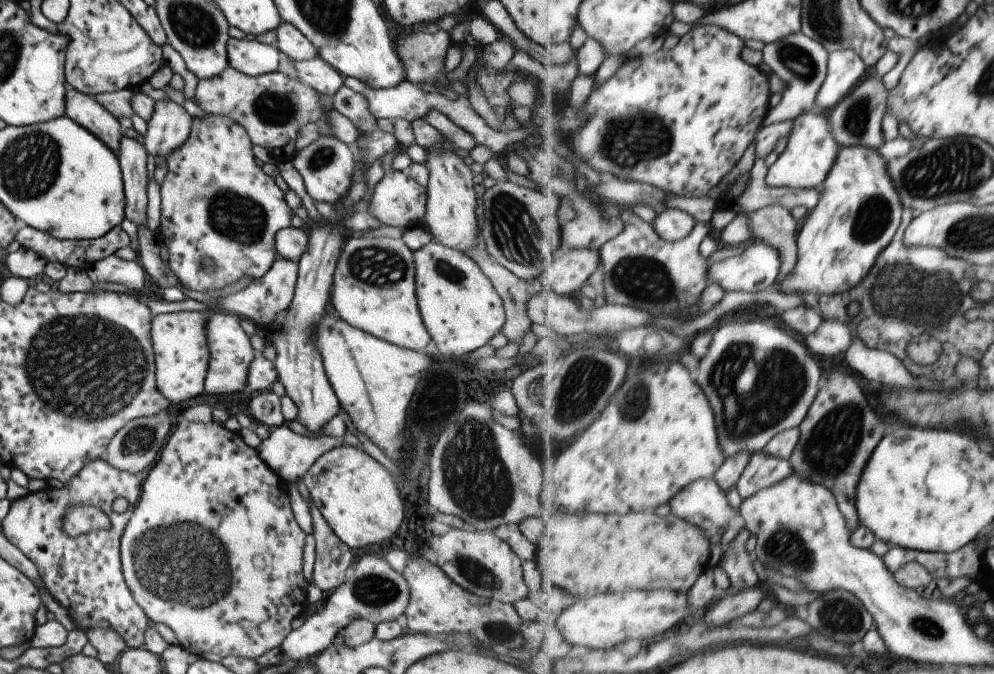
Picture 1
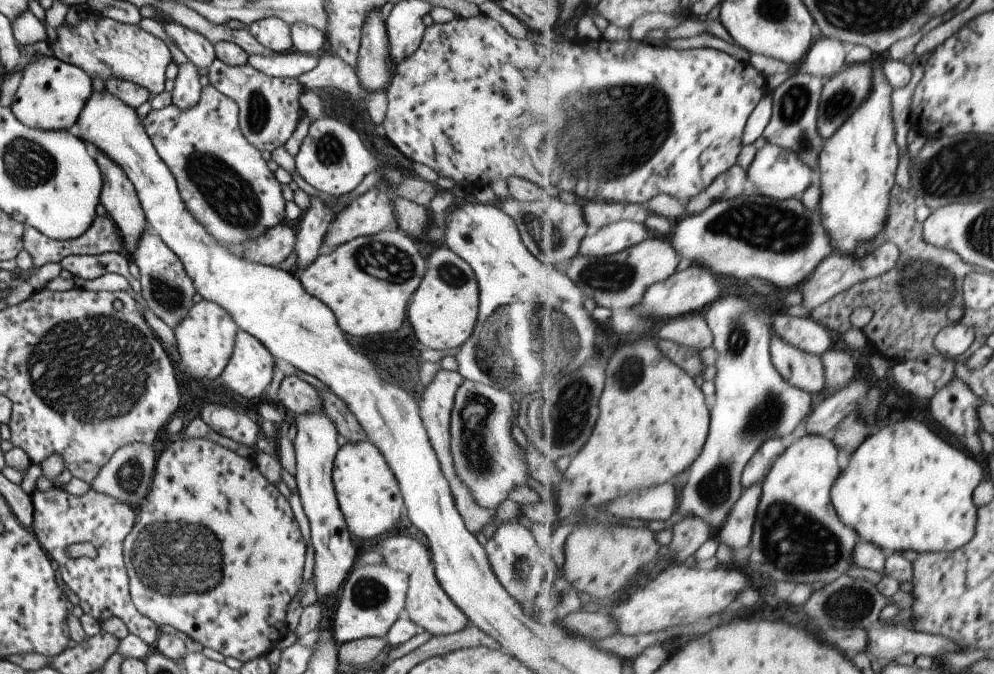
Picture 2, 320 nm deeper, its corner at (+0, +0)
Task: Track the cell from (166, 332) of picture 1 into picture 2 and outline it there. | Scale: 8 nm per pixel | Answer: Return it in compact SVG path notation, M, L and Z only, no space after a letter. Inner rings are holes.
M211 301L196 302L184 314L184 319L176 326L171 327L174 330L176 338L176 352L179 354L180 362L185 366L185 374L191 378L199 379L217 379L223 372L225 365L229 362L232 354L234 340L237 331L241 331L235 324L231 315L228 315L219 305Z

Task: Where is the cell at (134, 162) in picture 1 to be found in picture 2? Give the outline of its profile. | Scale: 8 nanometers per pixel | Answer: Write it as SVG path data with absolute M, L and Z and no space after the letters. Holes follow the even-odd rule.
M146 224L140 240L136 243L134 252L128 257L139 268L139 284L141 296L147 302L149 310L156 314L167 326L176 327L183 319L184 314L195 302L196 290L193 281L187 276L182 262L161 242L161 239L153 234Z

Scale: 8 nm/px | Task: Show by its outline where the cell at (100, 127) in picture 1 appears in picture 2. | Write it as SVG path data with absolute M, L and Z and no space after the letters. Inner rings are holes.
M91 150L99 170L102 172L102 188L99 195L99 203L105 208L106 215L117 225L122 236L122 252L130 257L134 252L136 243L140 240L142 232L146 228L144 212L140 207L135 189L127 175L111 159L108 159L101 151Z

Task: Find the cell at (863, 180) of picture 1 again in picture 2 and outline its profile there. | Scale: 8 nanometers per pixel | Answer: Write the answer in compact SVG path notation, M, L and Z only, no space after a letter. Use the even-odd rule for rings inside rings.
M873 63L872 89L863 104L839 127L834 135L826 140L819 161L819 178L822 188L820 211L822 223L830 232L835 253L857 254L862 242L879 236L889 223L890 192L894 188L901 149L898 145L896 124L893 120L891 94L894 86L888 81L884 67Z

